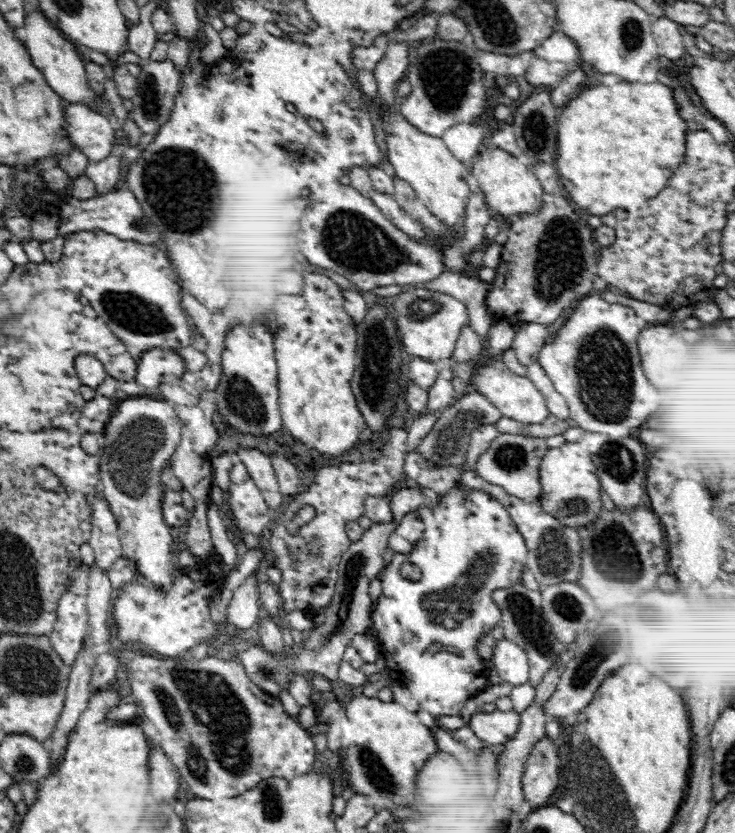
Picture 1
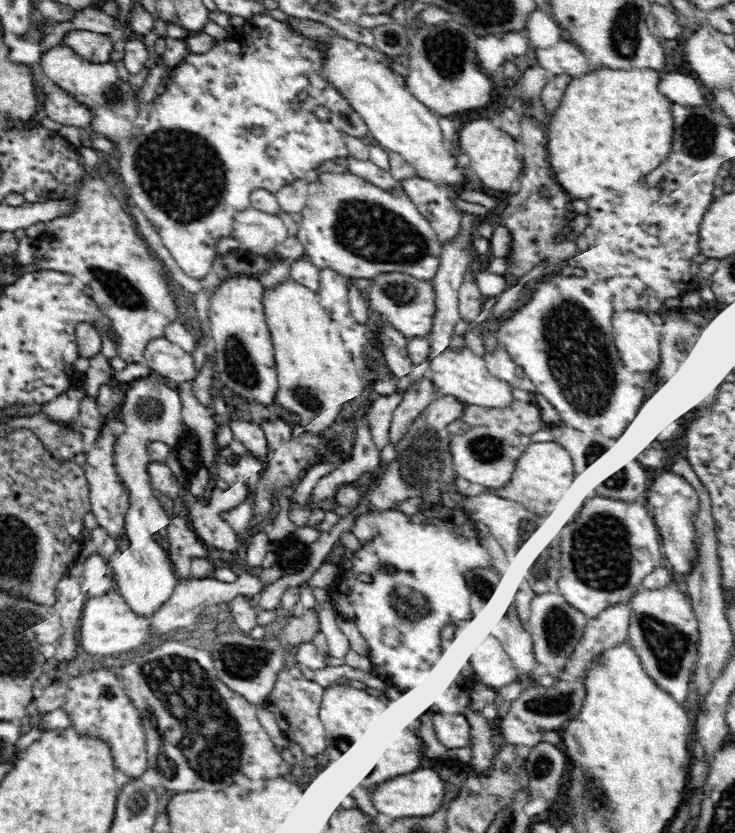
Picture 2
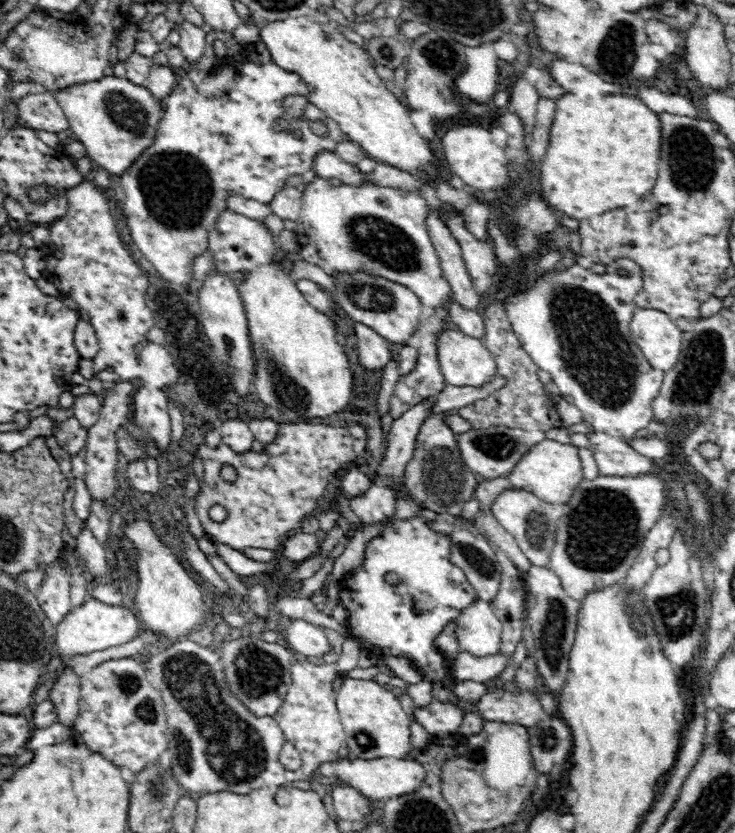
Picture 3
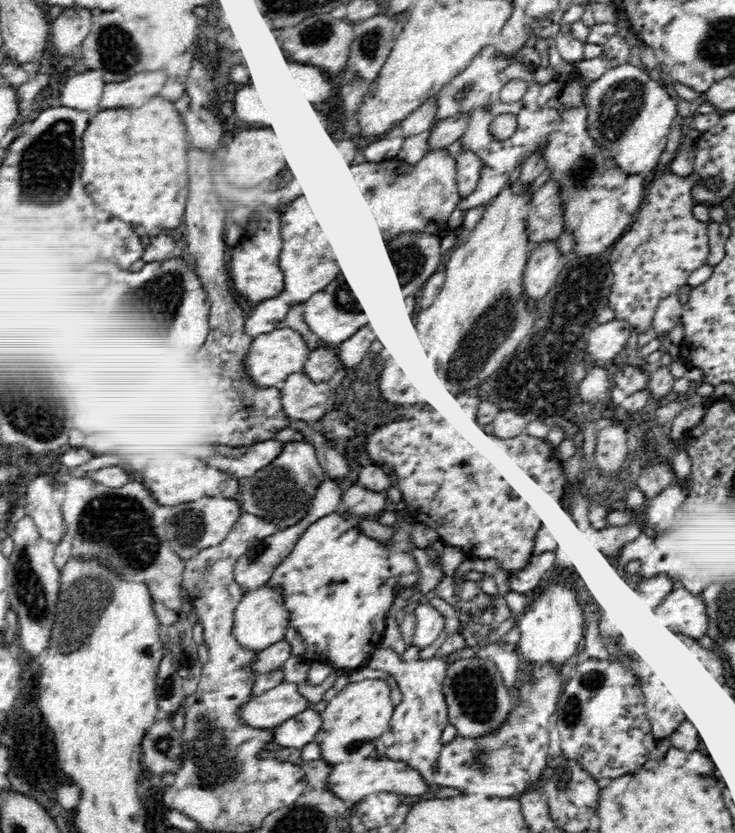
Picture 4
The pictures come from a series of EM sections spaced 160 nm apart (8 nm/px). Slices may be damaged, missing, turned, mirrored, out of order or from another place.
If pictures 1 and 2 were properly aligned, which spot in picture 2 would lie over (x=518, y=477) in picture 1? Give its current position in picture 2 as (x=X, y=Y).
(x=501, y=478)

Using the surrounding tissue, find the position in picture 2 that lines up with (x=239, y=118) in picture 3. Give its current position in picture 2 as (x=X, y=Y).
(x=241, y=102)

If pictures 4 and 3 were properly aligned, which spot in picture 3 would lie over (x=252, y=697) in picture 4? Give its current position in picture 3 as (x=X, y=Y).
(x=467, y=687)

